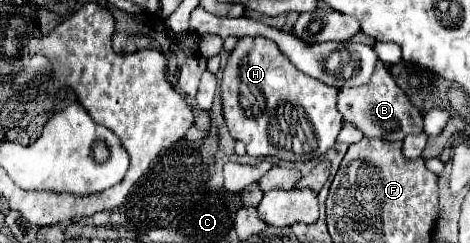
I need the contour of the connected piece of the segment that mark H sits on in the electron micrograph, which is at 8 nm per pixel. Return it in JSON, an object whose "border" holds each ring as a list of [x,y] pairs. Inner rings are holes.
{"border":[[[238,38],[220,82],[220,98],[222,98],[222,112],[228,126],[228,132],[234,140],[242,140],[250,156],[276,156],[288,162],[306,162],[312,158],[322,156],[328,152],[338,132],[342,130],[342,118],[336,110],[336,96],[338,90],[326,86],[320,80],[304,76],[294,64],[270,42],[268,38]]]}

